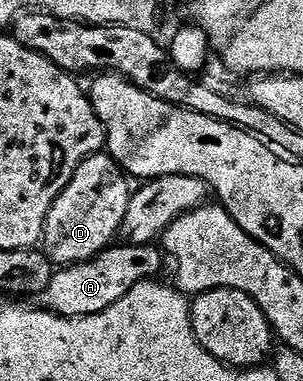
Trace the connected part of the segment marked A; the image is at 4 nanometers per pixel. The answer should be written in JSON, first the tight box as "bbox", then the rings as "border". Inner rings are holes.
{"bbox":[33,244,165,317],"border":[[[112,244],[110,249],[101,251],[91,261],[56,268],[49,287],[43,293],[35,294],[33,301],[46,313],[56,313],[58,317],[88,317],[103,313],[117,299],[125,299],[133,287],[150,282],[163,269],[165,254],[162,248],[150,245]]]}

